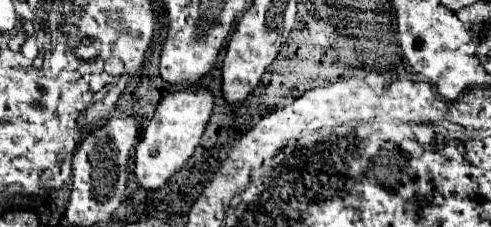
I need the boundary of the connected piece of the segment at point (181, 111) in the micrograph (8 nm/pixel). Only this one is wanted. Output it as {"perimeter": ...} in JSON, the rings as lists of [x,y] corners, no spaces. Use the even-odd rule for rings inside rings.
{"perimeter":[[[205,89],[199,91],[179,91],[179,93],[167,93],[163,101],[157,105],[153,119],[149,121],[143,139],[139,141],[135,149],[135,179],[137,183],[147,189],[161,189],[167,185],[173,173],[177,173],[183,163],[193,155],[195,147],[201,141],[201,135],[205,131],[205,125],[209,121],[209,115],[213,111],[213,95]]]}

